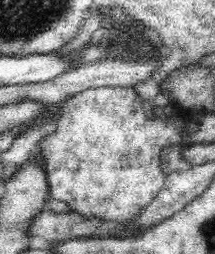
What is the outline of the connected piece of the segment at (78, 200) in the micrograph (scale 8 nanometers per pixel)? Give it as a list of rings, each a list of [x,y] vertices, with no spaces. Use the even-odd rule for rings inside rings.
[[[101,87],[90,88],[80,92],[77,96],[70,97],[65,100],[65,104],[62,107],[58,120],[56,122],[53,132],[41,141],[39,144],[39,153],[42,154],[43,168],[46,169],[47,189],[53,196],[54,200],[67,202],[71,211],[77,215],[84,216],[84,218],[99,219],[99,220],[112,220],[112,222],[124,223],[124,229],[134,229],[133,220],[141,214],[142,208],[145,208],[149,204],[155,195],[163,188],[165,175],[161,172],[159,167],[159,156],[164,148],[171,148],[176,146],[182,146],[182,133],[180,131],[180,119],[176,116],[169,116],[162,120],[160,115],[156,121],[149,121],[141,101],[137,99],[137,93],[133,90],[133,87]]]

